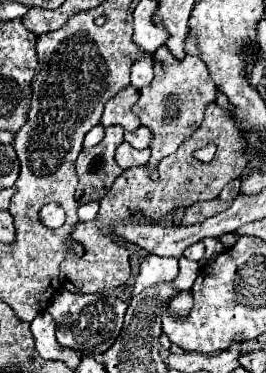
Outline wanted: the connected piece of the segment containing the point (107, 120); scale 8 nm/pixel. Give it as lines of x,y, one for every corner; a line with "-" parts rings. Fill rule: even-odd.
127,85
119,95
115,95
103,111
101,125
111,127
111,125
121,125
125,131
135,131
141,127
141,121
137,121
137,115
133,113
133,105
137,103
139,91
133,85

